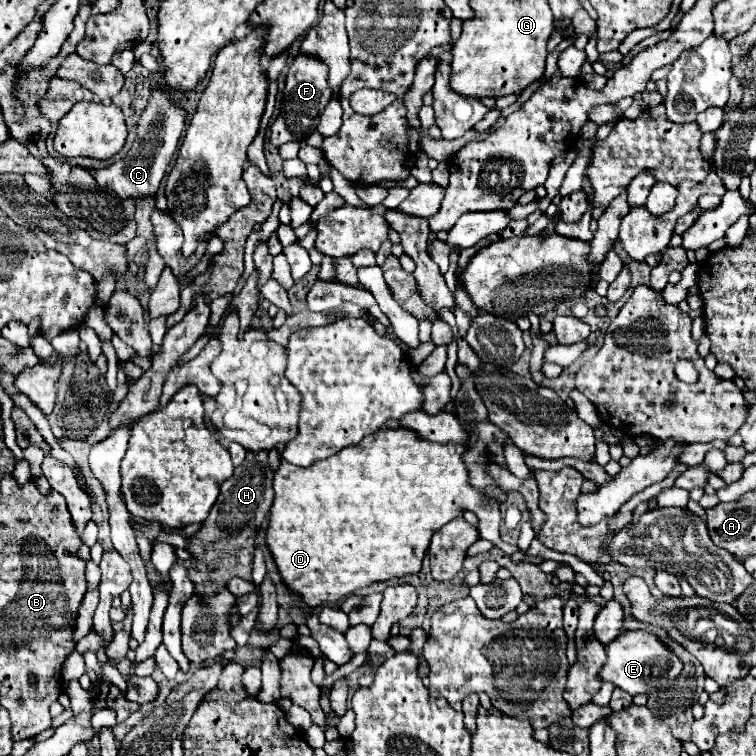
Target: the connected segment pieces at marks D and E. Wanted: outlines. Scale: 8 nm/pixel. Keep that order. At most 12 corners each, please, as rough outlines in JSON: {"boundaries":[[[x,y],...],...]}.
{"boundaries":[[[374,432],[274,474],[266,546],[310,608],[418,574],[466,446]],[[622,632],[598,678],[636,696],[678,678],[682,662],[652,634]]]}

